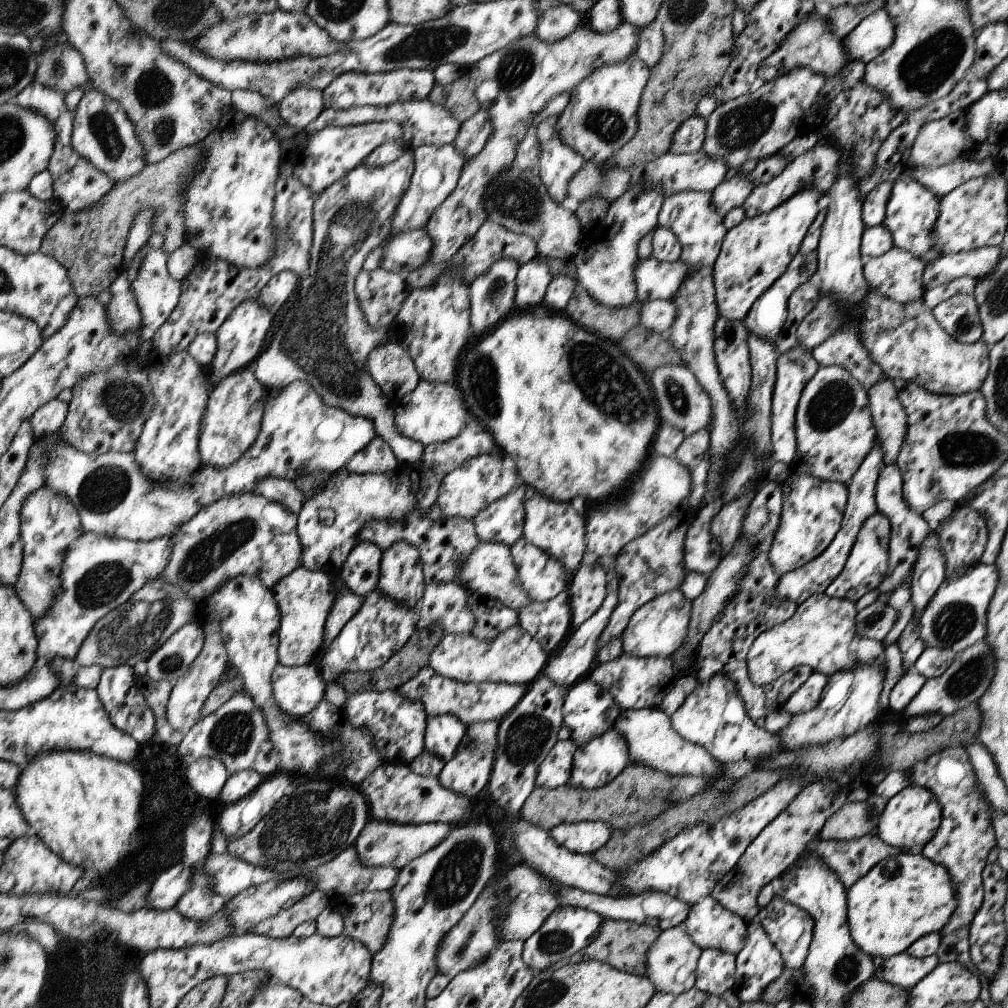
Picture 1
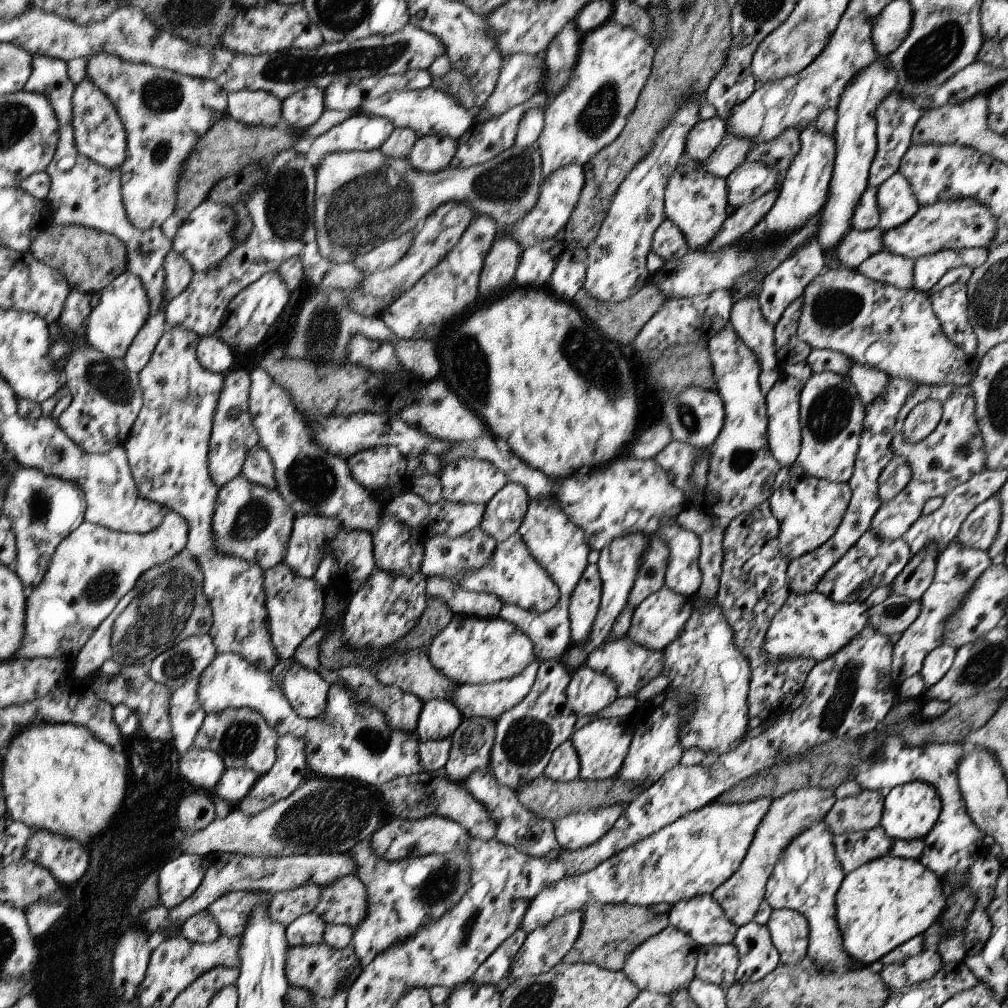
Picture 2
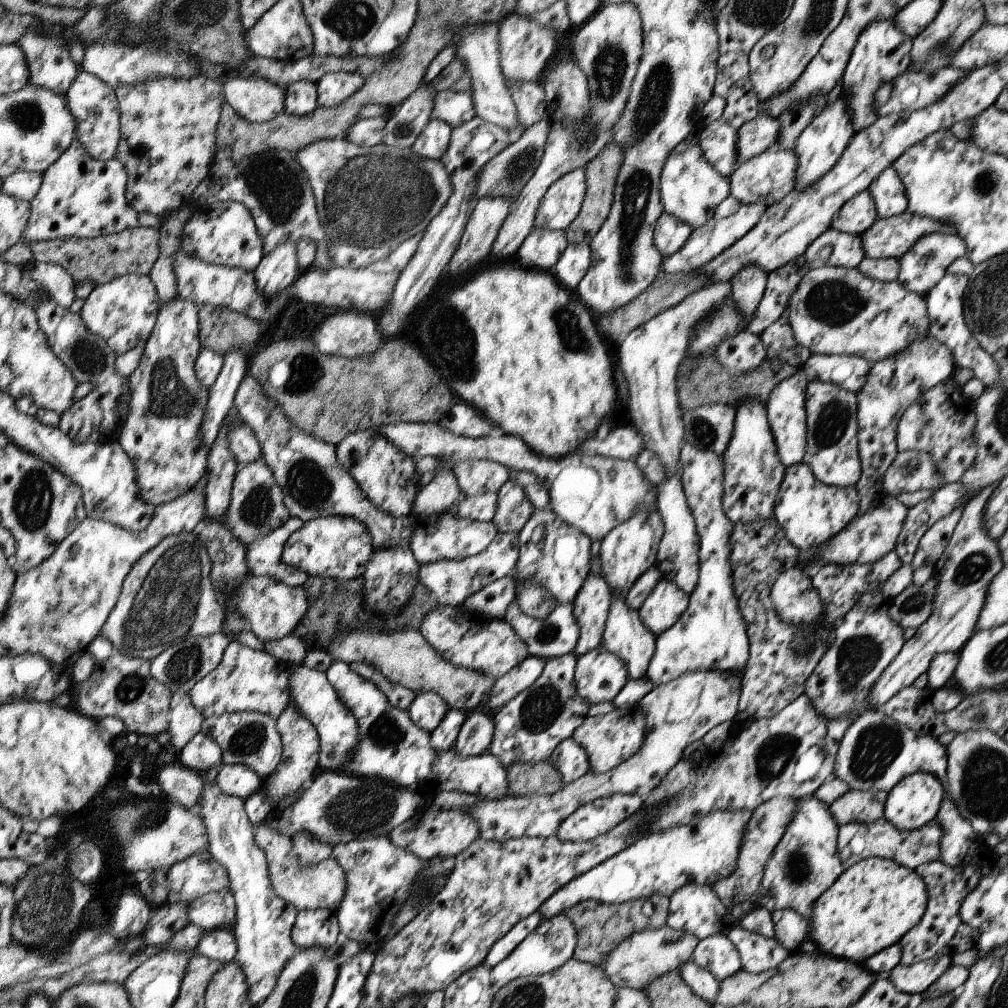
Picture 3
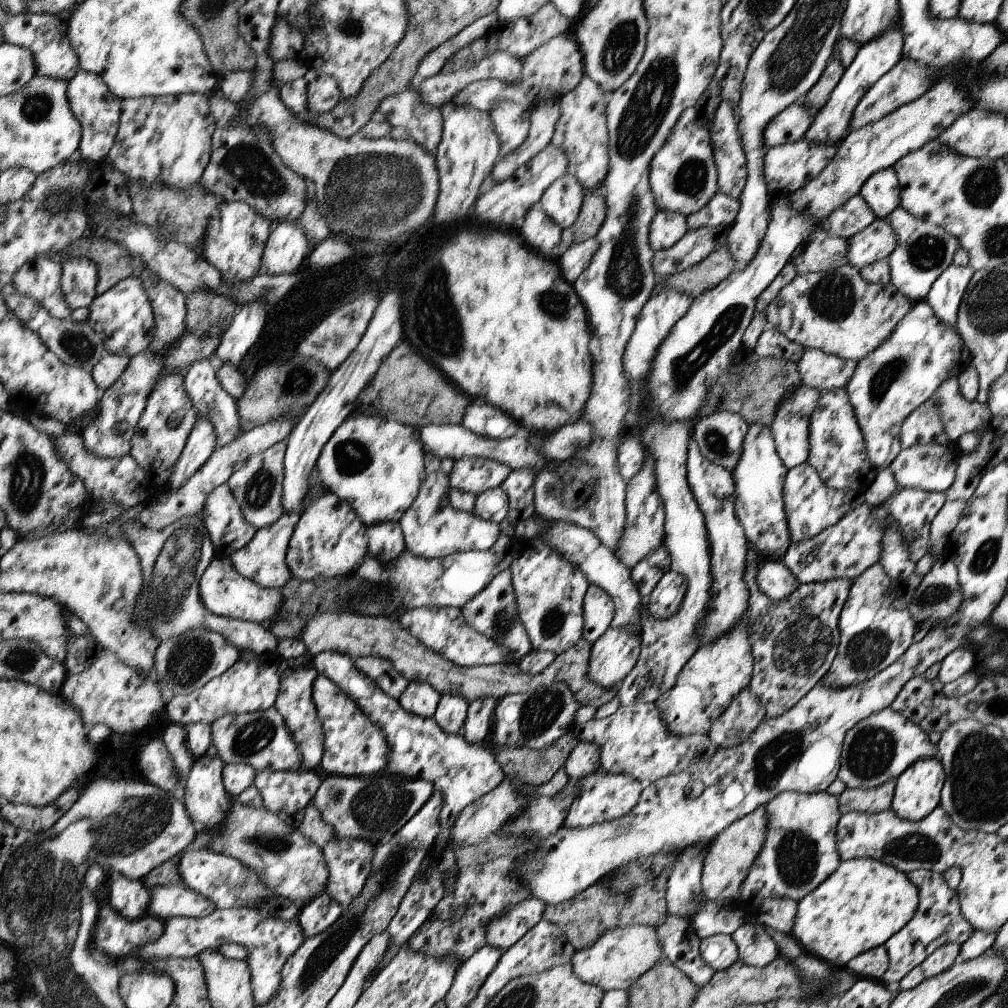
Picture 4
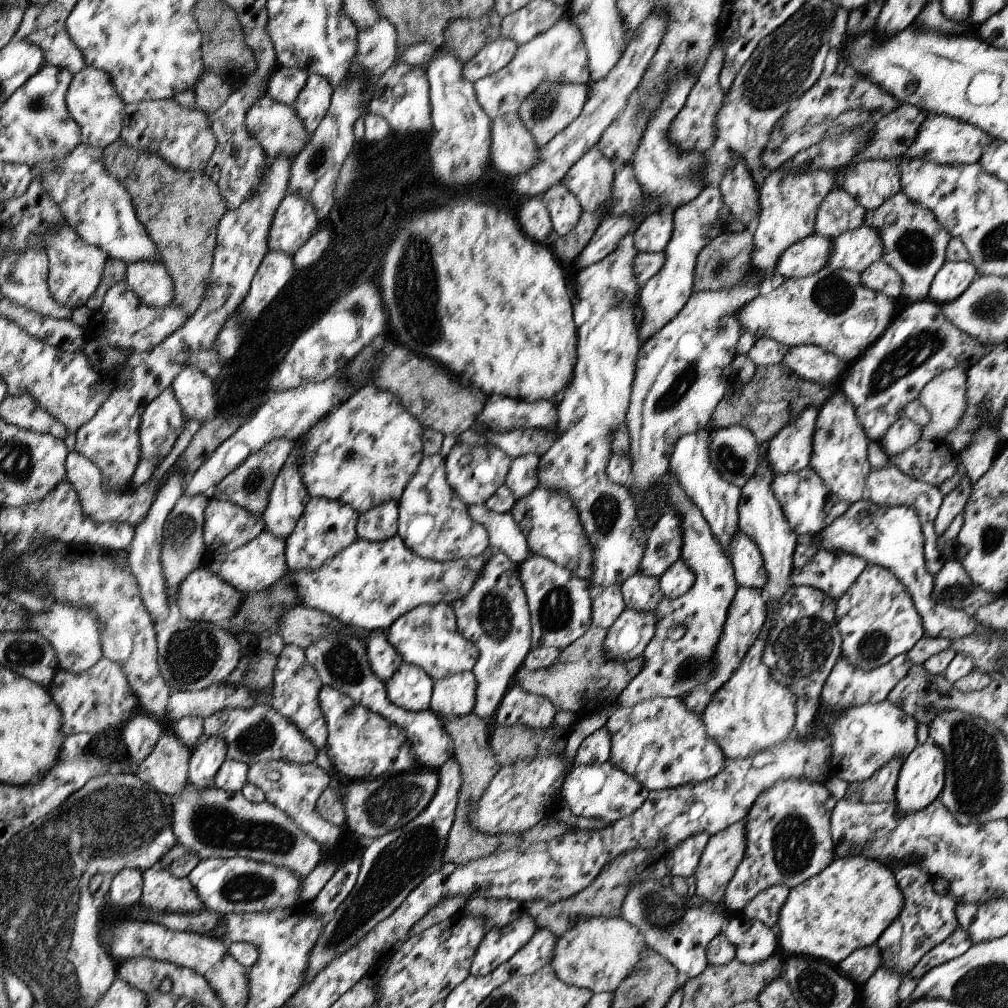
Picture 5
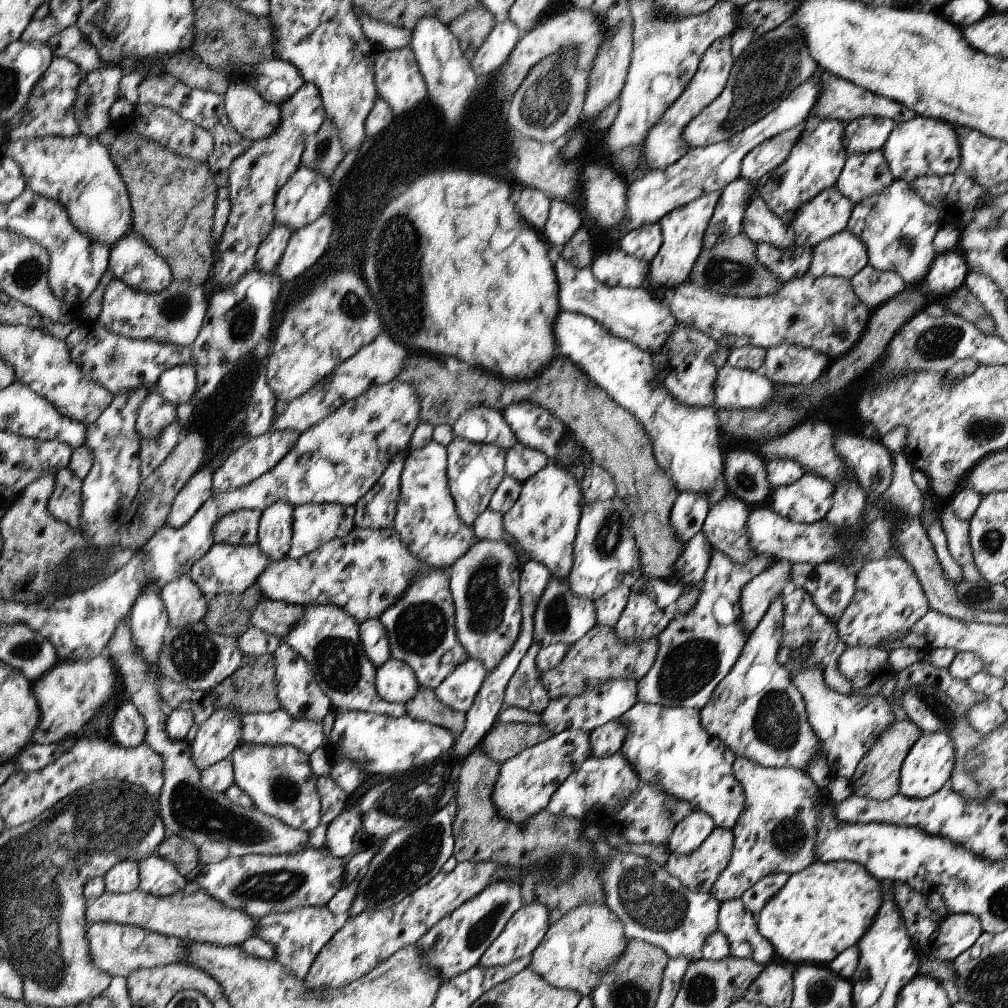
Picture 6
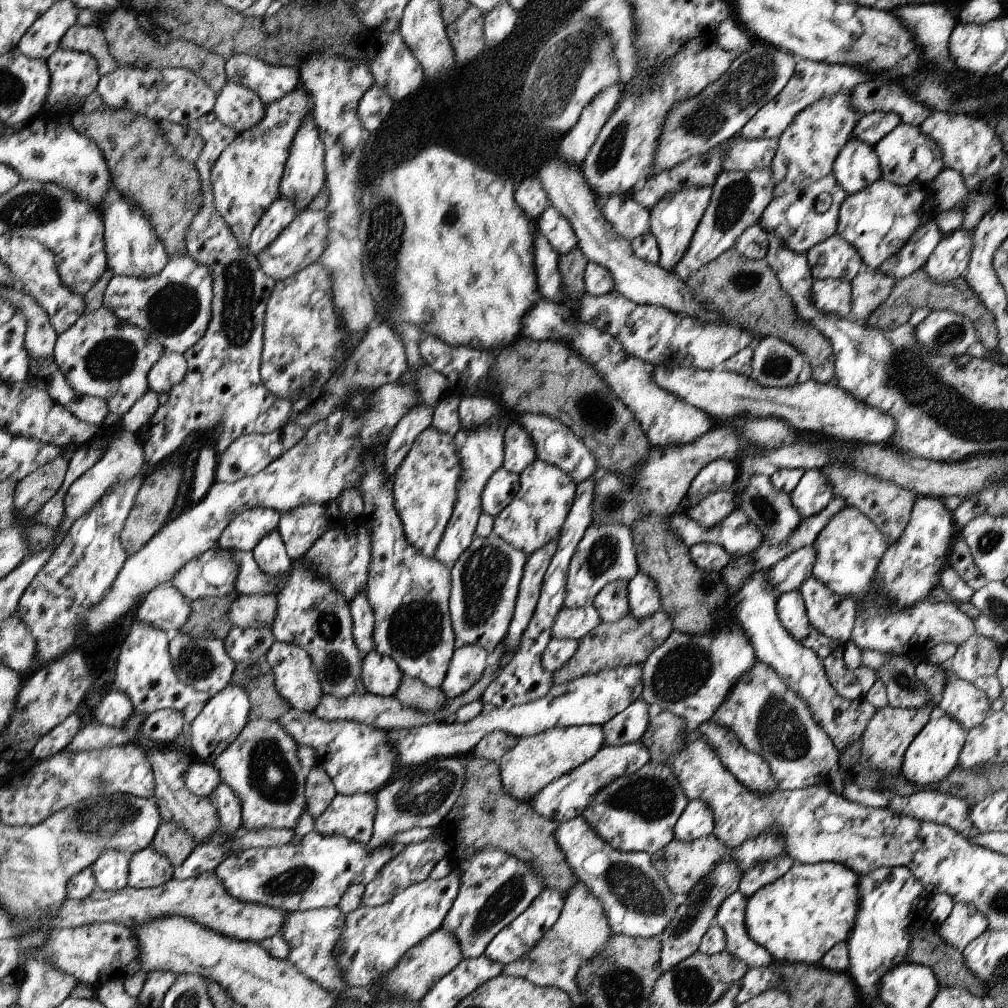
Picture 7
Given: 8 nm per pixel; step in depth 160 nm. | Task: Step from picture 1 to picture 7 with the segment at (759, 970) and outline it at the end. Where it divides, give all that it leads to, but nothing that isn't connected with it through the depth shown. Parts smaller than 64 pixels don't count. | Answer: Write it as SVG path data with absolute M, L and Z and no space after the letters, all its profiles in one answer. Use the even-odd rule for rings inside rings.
M739 891L733 892L716 911L715 918L712 920L712 926L718 926L725 932L725 950L734 957L745 962L749 968L760 968L768 966L774 962L773 956L765 949L765 946L754 942L745 929L745 910L747 907L747 898Z

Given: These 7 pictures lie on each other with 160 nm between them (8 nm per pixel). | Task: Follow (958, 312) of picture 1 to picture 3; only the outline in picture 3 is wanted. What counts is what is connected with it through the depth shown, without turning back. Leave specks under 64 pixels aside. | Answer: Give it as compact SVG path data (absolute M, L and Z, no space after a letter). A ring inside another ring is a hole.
M947 272L944 278L924 295L930 320L929 334L952 351L956 368L971 368L974 377L981 380L982 386L998 385L999 368L996 361L980 346L964 318L964 295L967 286L968 276L951 275Z

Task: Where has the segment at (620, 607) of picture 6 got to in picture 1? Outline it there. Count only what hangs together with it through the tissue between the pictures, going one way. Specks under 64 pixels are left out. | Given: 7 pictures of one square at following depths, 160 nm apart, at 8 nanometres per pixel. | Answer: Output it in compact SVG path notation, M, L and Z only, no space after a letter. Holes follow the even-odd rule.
M597 562L579 566L569 578L569 607L572 628L580 626L602 606L609 580Z

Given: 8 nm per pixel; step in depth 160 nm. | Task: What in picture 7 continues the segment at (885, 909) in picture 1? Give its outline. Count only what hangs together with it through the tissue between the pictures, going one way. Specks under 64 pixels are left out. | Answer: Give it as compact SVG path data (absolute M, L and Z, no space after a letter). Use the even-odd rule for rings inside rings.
M819 862L816 863L796 863L788 870L784 876L775 880L772 884L763 886L754 896L747 899L747 907L745 910L745 929L748 931L749 937L758 944L765 946L765 949L773 956L774 961L780 963L797 964L799 967L802 965L816 965L820 963L821 958L839 942L844 942L849 937L850 931L855 925L855 920L859 911L860 897L859 890L857 889L857 882L860 876L847 866L841 865L837 862Z

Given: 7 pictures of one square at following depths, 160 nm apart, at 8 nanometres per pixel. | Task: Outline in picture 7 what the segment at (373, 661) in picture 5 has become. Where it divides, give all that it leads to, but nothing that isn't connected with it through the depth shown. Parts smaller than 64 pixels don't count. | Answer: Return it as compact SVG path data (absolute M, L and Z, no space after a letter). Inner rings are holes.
M358 593L350 602L351 617L354 619L354 639L366 656L374 651L374 623L372 607L367 599L366 593Z

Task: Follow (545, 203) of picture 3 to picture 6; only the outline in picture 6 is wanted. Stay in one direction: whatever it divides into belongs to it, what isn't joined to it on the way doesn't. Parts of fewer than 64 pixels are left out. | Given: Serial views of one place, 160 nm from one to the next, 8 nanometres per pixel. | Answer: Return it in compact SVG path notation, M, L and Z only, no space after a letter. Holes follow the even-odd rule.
M552 199L549 204L549 215L542 232L554 247L564 246L582 225L583 218L572 203Z

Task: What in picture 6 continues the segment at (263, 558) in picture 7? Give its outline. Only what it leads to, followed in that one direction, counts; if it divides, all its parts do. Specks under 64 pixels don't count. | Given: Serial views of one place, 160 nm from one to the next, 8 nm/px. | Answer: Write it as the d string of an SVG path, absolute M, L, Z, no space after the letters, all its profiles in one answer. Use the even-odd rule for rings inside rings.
M278 501L262 511L256 543L272 563L288 556L293 536L294 507L291 503Z

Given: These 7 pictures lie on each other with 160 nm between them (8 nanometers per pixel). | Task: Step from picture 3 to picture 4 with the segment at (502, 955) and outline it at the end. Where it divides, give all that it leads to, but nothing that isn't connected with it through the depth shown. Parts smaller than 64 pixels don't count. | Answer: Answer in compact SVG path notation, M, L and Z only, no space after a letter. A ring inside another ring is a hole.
M528 897L503 914L503 917L491 920L485 926L487 944L507 951L544 919L546 906L540 899Z

